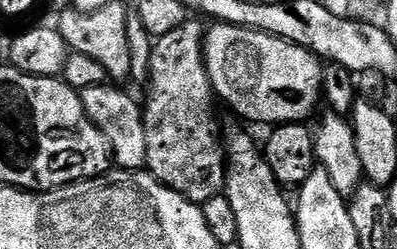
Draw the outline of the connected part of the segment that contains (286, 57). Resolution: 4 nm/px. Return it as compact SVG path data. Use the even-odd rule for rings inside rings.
M214 22L205 33L205 64L209 70L209 80L213 85L216 98L226 103L237 115L250 119L253 123L299 123L308 120L308 115L323 99L321 76L322 60L307 49L286 39L268 35L255 29L243 29L230 23Z

